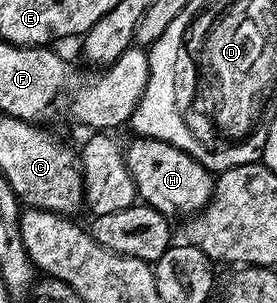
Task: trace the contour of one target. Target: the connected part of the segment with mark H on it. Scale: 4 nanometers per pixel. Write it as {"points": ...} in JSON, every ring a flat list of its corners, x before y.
{"points":[[137,135,126,144,124,161,130,170,137,197,163,216,175,218,179,212,195,214,208,204,208,199,212,196,213,173,190,153,172,146,168,140]]}

